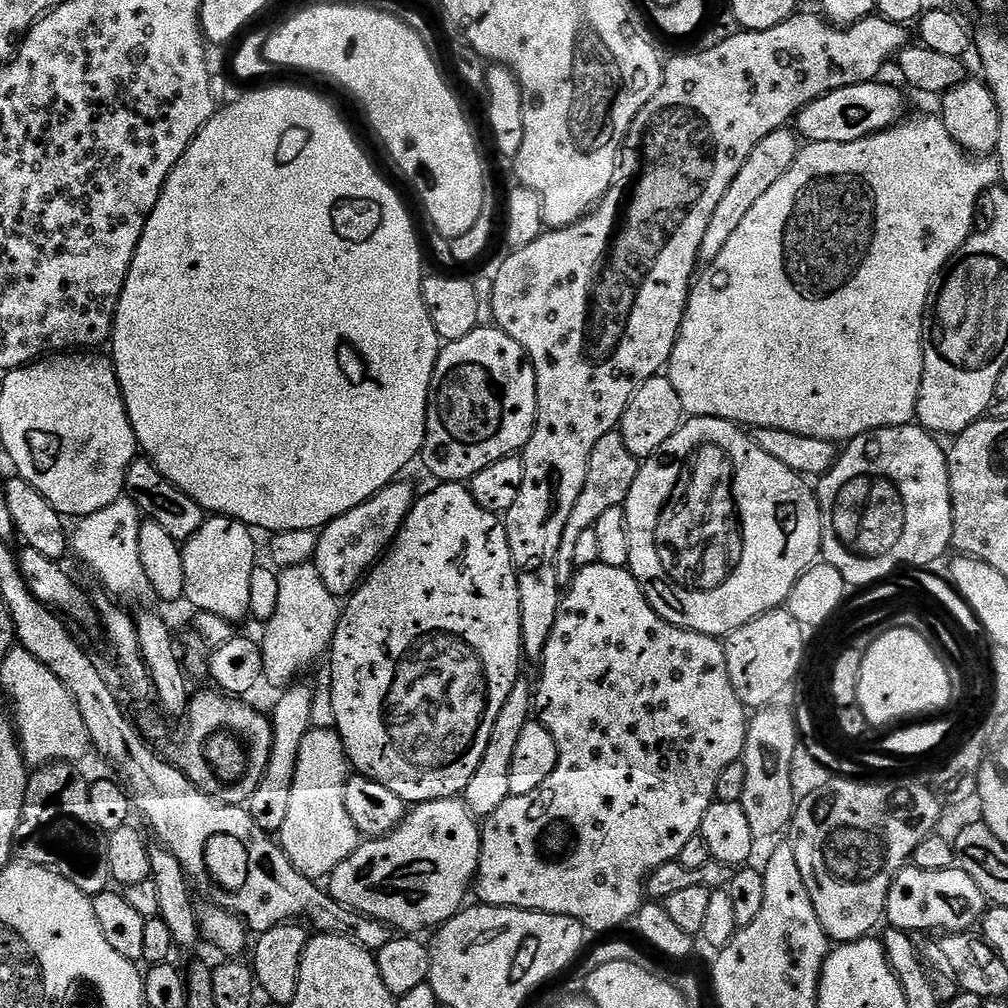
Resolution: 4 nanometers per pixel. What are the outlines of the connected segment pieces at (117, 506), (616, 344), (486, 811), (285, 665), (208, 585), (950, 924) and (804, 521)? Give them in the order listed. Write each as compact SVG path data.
M121 498L106 506L106 510L98 510L98 514L90 514L79 521L77 528L70 532L70 552L97 576L95 578L104 585L113 596L136 596L142 589L144 571L142 562L138 562L138 530L142 523L142 513L131 499Z
M803 10L797 11L786 22L782 22L778 26L774 26L770 30L758 30L757 32L750 32L747 30L736 30L733 36L728 36L725 40L717 42L713 48L708 48L705 52L692 52L689 56L676 56L671 61L670 59L664 65L664 81L658 90L658 94L654 94L654 98L650 98L650 102L646 106L642 106L642 110L638 114L638 118L634 118L634 122L628 136L624 139L624 146L620 149L620 161L616 163L614 170L614 178L610 182L610 186L606 190L606 194L600 199L599 204L592 209L588 215L583 216L578 222L574 222L565 228L553 228L545 230L540 233L540 237L534 242L530 242L530 246L522 246L521 248L509 251L508 257L500 264L500 269L496 272L496 277L493 275L490 280L490 316L494 321L495 327L501 328L506 334L510 334L510 338L514 338L514 342L518 342L518 346L522 346L522 350L528 355L529 360L532 361L532 369L536 375L536 425L532 431L530 442L524 448L522 459L526 466L526 478L522 478L522 490L518 490L518 502L514 502L514 506L510 506L508 512L503 513L502 519L504 521L504 529L508 535L510 542L510 554L512 555L512 565L516 568L516 581L518 582L518 598L520 599L520 638L522 641L522 652L525 657L528 656L532 660L539 661L543 657L546 650L546 644L550 642L550 634L554 634L554 622L558 622L558 610L560 609L560 601L562 599L562 581L556 577L556 559L558 558L558 546L562 546L562 533L566 530L566 522L570 522L570 514L574 510L574 502L578 502L578 494L582 494L582 486L586 486L586 474L590 466L590 454L594 450L594 446L598 446L598 442L604 435L617 431L620 426L620 419L626 410L626 406L630 406L630 398L634 398L634 394L642 386L642 382L646 382L650 378L661 375L667 369L668 359L674 350L676 340L680 336L680 327L682 326L682 318L684 311L688 305L688 293L694 283L694 277L697 275L698 257L700 254L700 247L702 246L702 238L706 235L706 226L710 226L710 218L714 215L715 208L718 207L718 202L722 202L722 194L726 194L726 190L730 190L730 182L734 182L734 178L738 178L738 170L742 170L746 158L750 158L754 146L758 146L758 142L762 142L762 138L766 138L766 134L774 134L774 130L791 125L798 113L805 108L810 102L814 102L818 98L822 98L826 94L830 94L834 90L842 90L842 86L858 86L865 84L871 80L876 80L879 77L879 72L883 70L884 63L887 60L895 61L899 57L901 50L907 48L910 43L908 37L909 29L902 24L895 24L886 18L882 18L878 14L873 14L866 17L865 20L860 20L856 24L847 26L837 26L829 22L823 15L811 16L808 12Z
M521 678L517 680L510 698L506 698L498 719L494 721L494 730L490 730L490 742L486 742L486 754L482 762L478 762L478 770L474 770L474 778L470 778L470 786L462 794L464 805L477 818L487 818L506 802L510 796L510 765L514 762L514 746L522 734L522 726L526 726L534 716L534 684Z
M313 563L281 569L278 574L278 607L265 621L264 636L260 638L263 650L263 672L266 684L282 690L289 687L308 666L331 647L336 633L340 604L330 594L317 574Z
M209 515L198 534L183 541L182 567L186 569L183 599L193 604L196 612L218 614L233 622L250 616L250 574L258 566L253 529L229 516Z
M909 864L891 882L887 894L885 919L893 927L916 934L936 930L951 934L971 931L983 919L988 903L982 890L959 866L946 871L926 871Z
M705 416L685 419L678 431L666 438L660 449L641 463L638 478L634 478L634 486L630 486L630 494L623 502L622 507L630 534L630 562L627 569L639 582L652 609L666 622L698 634L717 638L728 636L734 630L738 630L738 626L746 626L746 622L766 614L771 608L781 607L787 601L800 575L821 559L824 547L824 516L820 513L816 493L810 484L808 488L808 484L809 481L790 470L790 466L782 466L782 462L778 462L774 454L766 454L766 450L762 450L762 446L758 446L755 439L741 425L730 420Z

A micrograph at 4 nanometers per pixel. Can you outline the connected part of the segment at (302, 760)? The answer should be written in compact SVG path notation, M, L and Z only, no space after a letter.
M313 726L308 729L306 738L302 738L302 746L298 750L298 766L294 774L294 790L290 790L290 807L286 813L286 822L282 822L278 833L278 843L284 853L290 858L290 862L304 876L317 882L331 877L332 871L354 850L360 847L362 835L351 821L350 814L346 810L346 786L350 777L350 765L348 755L344 749L344 743L335 727L319 728Z

